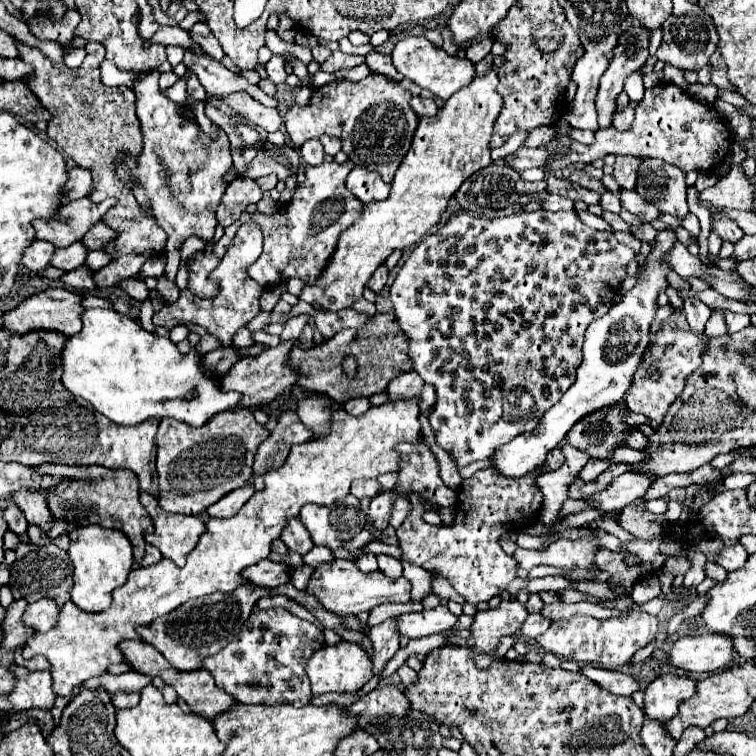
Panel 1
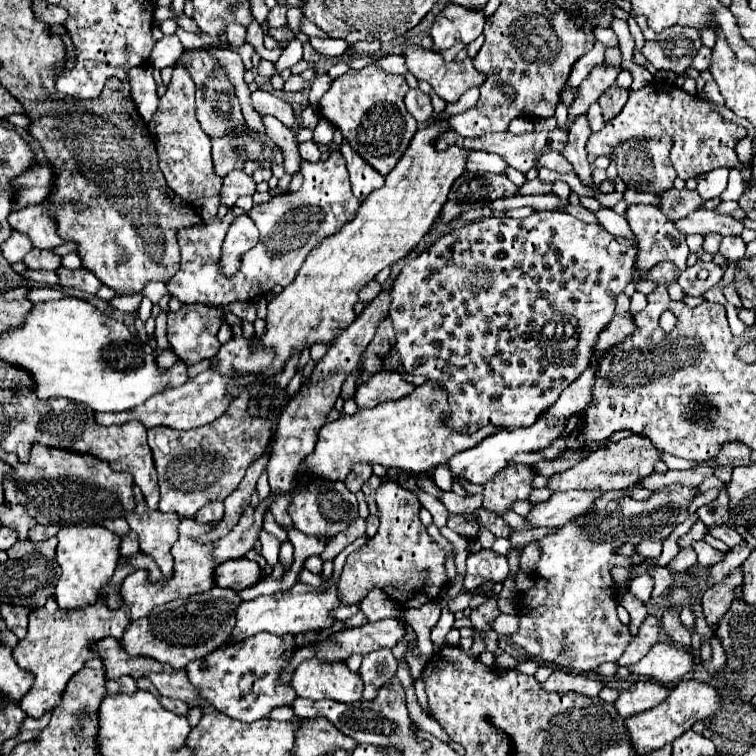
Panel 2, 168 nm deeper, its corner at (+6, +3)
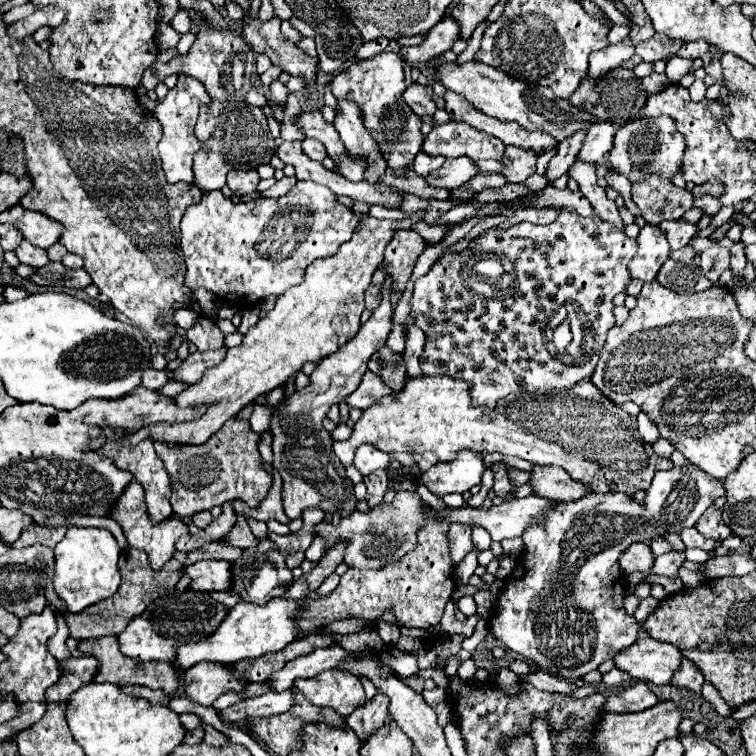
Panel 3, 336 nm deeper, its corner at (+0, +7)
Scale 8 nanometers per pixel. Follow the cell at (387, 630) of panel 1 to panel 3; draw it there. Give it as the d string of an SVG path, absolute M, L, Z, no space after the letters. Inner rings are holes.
M378 693L364 707L358 707L354 715L346 719L346 725L360 737L362 743L368 741L368 735L376 733L388 719L388 699Z

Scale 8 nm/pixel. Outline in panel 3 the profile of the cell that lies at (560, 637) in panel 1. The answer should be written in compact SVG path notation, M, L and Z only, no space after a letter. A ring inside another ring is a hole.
M684 465L672 467L668 471L658 471L654 475L652 487L646 491L644 507L622 493L586 495L576 501L558 503L556 509L544 515L544 519L536 519L536 523L532 523L532 527L524 531L524 553L520 557L520 567L516 565L512 575L506 579L502 593L498 595L494 615L488 621L490 633L510 651L522 655L524 659L532 661L538 669L548 671L550 675L558 675L562 679L572 681L584 677L586 673L594 671L602 661L612 659L620 649L630 647L638 639L640 625L622 607L622 599L628 587L622 579L618 559L624 549L636 541L654 541L662 537L662 533L680 533L684 527L692 527L700 519L700 515L722 495L724 487L720 479L710 477L696 465ZM576 549L600 551L594 551L584 557L578 567Z

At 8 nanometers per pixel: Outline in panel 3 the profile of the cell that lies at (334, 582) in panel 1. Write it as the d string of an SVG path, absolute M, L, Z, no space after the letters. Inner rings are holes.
M284 597L270 599L264 607L240 601L228 611L228 619L224 619L224 623L220 623L220 627L208 639L202 639L200 643L186 643L180 649L176 649L176 659L172 665L178 671L186 671L188 667L194 667L202 661L236 663L238 659L254 659L266 653L276 653L296 639L298 633L290 615L298 611L300 605L302 601L288 601Z

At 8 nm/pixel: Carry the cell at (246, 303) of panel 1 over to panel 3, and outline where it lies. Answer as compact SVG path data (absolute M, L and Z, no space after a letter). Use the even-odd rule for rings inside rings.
M200 317L200 321L192 329L188 329L186 337L200 351L210 351L210 349L224 347L224 335L222 335L222 331L216 327L216 323L212 319L206 319L206 317Z

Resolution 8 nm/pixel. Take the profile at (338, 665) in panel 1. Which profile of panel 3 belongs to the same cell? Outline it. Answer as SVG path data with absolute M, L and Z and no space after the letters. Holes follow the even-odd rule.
M322 671L314 679L296 679L294 687L298 687L312 705L330 707L342 717L348 717L356 707L366 703L360 679L348 671Z

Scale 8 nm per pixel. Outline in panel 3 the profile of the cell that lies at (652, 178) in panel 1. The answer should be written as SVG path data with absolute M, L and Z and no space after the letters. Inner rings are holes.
M660 115L656 119L638 117L622 125L614 135L614 147L610 151L610 165L616 167L630 181L642 181L650 173L660 173L664 179L672 179L678 171L684 155L684 137L678 133L672 119Z

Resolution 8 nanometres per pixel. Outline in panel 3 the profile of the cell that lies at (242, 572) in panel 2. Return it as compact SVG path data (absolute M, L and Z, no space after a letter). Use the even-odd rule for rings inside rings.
M198 561L182 567L180 573L190 577L188 589L192 591L228 591L230 589L230 563L228 561Z

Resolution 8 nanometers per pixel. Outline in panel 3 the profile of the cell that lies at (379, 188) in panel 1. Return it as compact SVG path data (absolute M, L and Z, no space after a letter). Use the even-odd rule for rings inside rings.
M336 99L336 117L334 117L334 127L340 133L344 145L348 147L350 153L360 155L366 159L368 169L364 179L368 183L376 183L380 175L386 171L386 163L380 155L380 149L376 147L376 139L368 135L368 129L364 127L364 119L360 115L360 107L352 103L350 99Z

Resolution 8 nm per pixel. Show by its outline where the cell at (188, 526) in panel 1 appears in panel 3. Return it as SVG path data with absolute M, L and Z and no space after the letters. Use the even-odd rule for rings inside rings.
M136 481L128 483L128 487L126 487L124 493L120 495L120 499L116 501L116 507L112 507L112 515L108 515L108 517L114 519L114 521L122 527L122 531L124 531L126 541L128 541L130 547L136 547L136 549L140 549L140 551L146 551L148 563L150 563L150 567L156 569L156 571L158 571L168 559L172 559L172 555L174 555L174 543L178 541L178 537L184 535L184 533L188 533L186 523L182 523L182 521L176 519L176 517L170 517L170 519L166 519L164 523L152 523L152 521L148 519L148 515L146 515L146 503L144 503L144 489L142 489L140 483L136 483Z

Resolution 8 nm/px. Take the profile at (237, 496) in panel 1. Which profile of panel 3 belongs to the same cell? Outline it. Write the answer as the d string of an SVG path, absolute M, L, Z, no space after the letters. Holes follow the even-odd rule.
M212 507L212 509L208 509L208 511L196 513L196 515L192 517L192 521L194 521L194 525L196 525L198 529L204 529L204 527L206 527L210 521L214 521L220 513L222 513L222 509L220 509L220 507Z

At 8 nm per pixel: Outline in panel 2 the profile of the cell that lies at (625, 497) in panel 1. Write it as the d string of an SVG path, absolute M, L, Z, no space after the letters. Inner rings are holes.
M602 491L554 493L548 501L534 505L526 519L536 527L544 527L544 525L560 527L570 523L570 519L576 519L578 515L584 515L586 511L590 511L590 503L594 503L594 499L600 499L600 497L602 497Z

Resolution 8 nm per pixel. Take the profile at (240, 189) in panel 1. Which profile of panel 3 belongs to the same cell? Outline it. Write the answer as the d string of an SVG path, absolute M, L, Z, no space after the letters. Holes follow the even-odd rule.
M232 169L228 173L228 181L226 185L230 187L230 191L234 195L246 195L246 193L254 193L256 191L256 185L258 185L260 177L254 169L250 171L240 171L240 169Z

